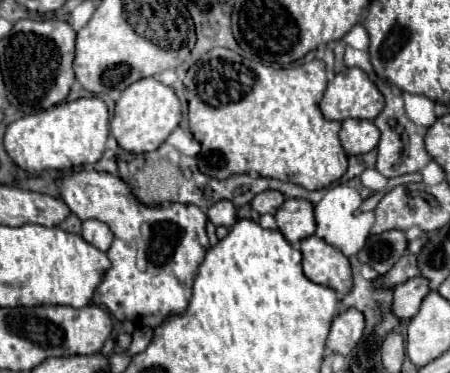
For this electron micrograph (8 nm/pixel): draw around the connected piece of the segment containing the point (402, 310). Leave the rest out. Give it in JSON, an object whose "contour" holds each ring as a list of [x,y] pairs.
{"contour":[[[411,278],[395,288],[395,316],[399,318],[413,318],[419,312],[423,298],[431,292],[427,278]]]}

